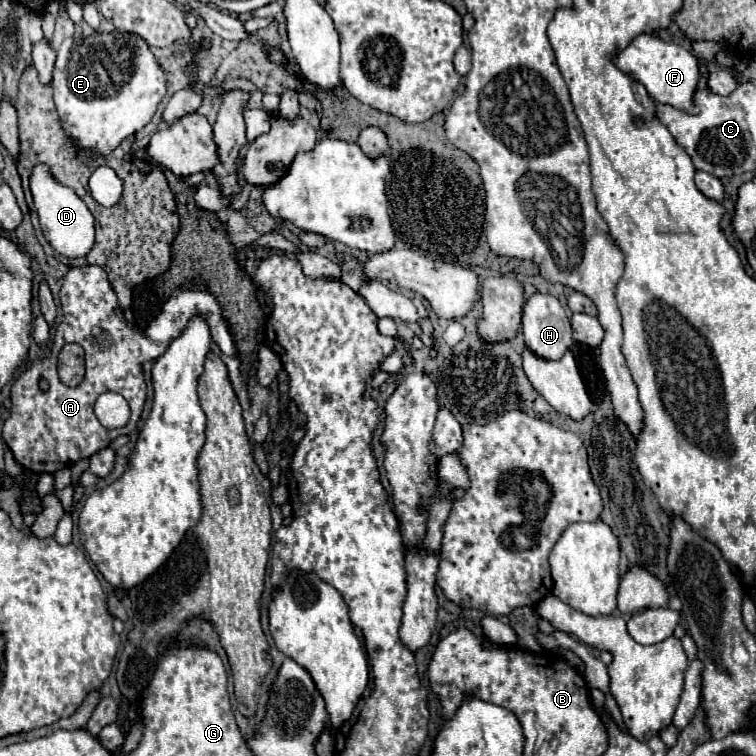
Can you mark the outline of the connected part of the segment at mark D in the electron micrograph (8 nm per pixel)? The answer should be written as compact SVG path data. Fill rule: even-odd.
M43 163L35 165L33 171L31 171L31 195L33 195L37 215L39 215L41 231L49 239L51 247L59 255L69 257L69 259L71 257L83 257L93 249L93 243L95 243L95 217L87 209L83 199L77 197L77 193L71 187L61 185L51 175L49 167L43 165Z

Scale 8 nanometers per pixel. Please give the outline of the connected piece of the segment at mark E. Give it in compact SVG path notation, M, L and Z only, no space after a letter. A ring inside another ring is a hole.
M93 31L89 35L77 35L65 39L57 51L53 69L53 99L61 117L63 129L75 139L79 151L93 151L99 155L111 153L125 137L143 129L157 111L157 105L167 93L167 71L161 69L159 61L151 53L145 39L135 33L121 31Z

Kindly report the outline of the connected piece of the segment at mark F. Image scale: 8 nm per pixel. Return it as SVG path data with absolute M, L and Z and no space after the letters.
M639 35L637 39L631 41L631 45L627 49L617 53L615 65L621 71L635 77L637 81L641 81L657 103L671 105L671 107L691 113L691 115L699 113L699 109L693 101L693 97L697 93L697 85L699 85L699 63L697 63L697 57L693 53L685 51L681 45L661 41L653 35Z

